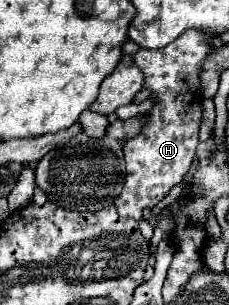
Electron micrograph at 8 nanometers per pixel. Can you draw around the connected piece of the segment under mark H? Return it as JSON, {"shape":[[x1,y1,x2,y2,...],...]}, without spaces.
{"shape":[[186,31,182,37,169,43,162,49,140,49,132,59,144,73,144,87,152,89,154,99,158,101,150,113,148,125,134,139,124,145,126,161,126,181,124,189,114,201,122,217,140,221,144,207,156,207,168,191,182,183,188,173,196,145,198,145,198,127,202,121,202,95,198,73,212,51,206,43,206,35,200,31]]}

